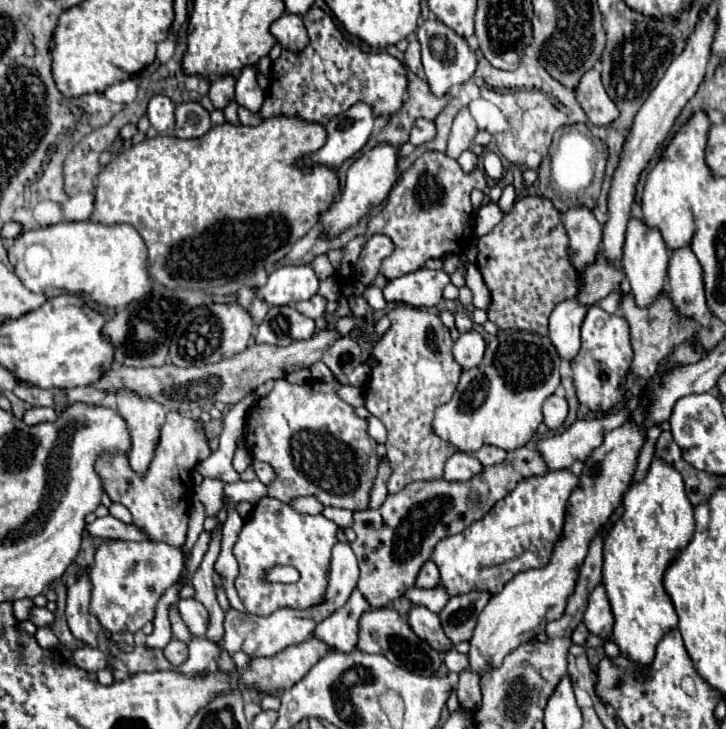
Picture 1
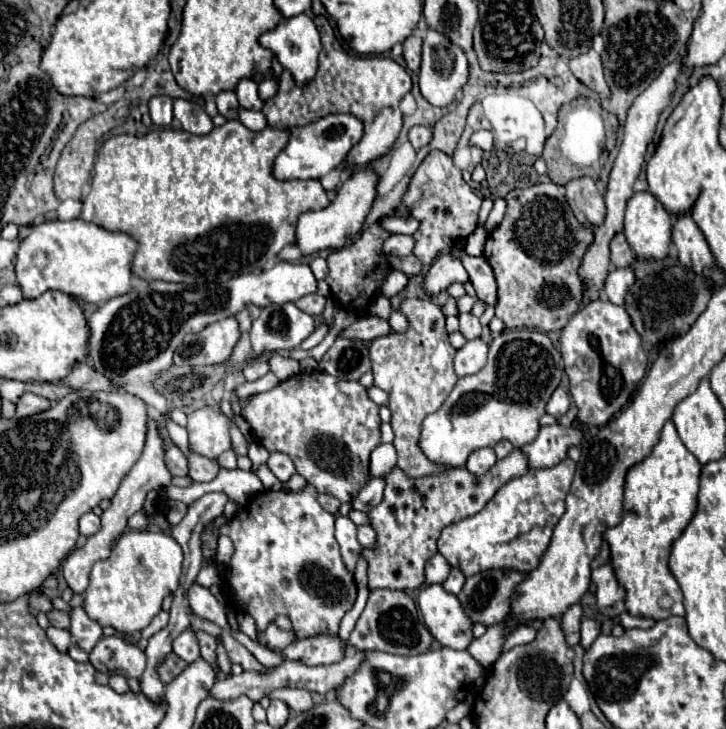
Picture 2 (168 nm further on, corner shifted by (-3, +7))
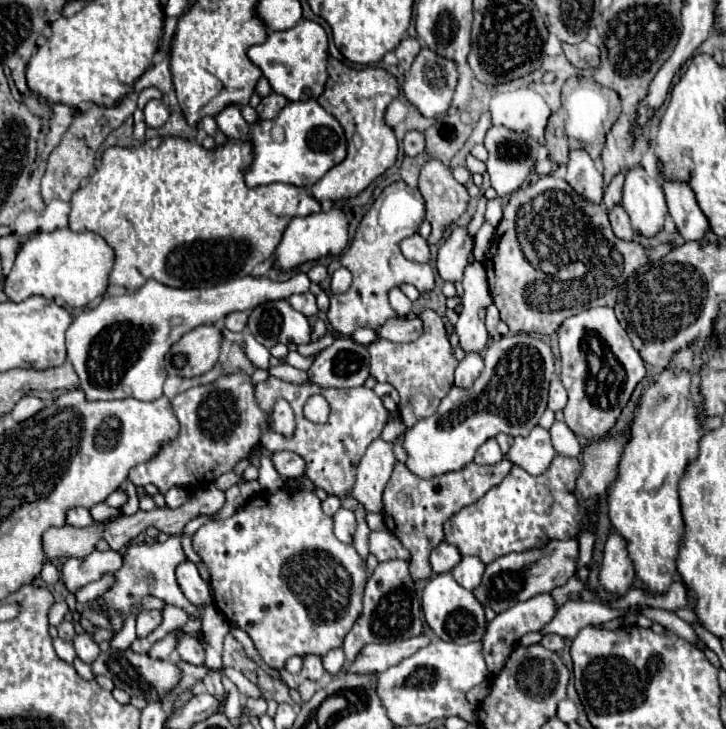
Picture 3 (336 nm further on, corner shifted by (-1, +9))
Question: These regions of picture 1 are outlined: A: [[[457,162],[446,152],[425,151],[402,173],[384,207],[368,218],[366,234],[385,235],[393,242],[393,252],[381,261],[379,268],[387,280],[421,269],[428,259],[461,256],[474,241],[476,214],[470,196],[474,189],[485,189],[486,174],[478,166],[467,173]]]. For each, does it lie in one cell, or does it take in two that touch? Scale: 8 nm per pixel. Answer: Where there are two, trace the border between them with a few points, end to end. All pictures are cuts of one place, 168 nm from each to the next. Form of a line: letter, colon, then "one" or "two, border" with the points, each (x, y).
A: one

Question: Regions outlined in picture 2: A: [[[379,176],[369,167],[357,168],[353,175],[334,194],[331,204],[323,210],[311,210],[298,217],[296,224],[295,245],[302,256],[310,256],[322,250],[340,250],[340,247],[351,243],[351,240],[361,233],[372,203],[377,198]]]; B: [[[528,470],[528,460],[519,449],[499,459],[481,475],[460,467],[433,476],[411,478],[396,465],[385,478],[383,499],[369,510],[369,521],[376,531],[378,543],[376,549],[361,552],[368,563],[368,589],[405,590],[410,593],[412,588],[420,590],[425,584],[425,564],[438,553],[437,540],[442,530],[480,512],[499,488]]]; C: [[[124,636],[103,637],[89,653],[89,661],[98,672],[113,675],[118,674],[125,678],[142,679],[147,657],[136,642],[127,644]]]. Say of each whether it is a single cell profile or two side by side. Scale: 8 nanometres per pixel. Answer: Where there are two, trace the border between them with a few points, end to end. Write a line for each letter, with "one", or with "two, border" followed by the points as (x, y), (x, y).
A: one
B: one
C: one

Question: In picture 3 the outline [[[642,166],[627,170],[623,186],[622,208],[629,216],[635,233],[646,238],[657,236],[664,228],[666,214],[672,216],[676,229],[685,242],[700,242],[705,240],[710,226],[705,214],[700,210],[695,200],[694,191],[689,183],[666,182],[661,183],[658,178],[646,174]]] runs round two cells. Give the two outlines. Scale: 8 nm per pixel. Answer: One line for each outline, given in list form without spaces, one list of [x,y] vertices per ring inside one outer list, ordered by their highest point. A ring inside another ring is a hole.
[[[642,166],[627,170],[623,186],[622,208],[629,216],[632,229],[635,233],[646,238],[657,236],[664,228],[664,219],[668,213],[663,185],[658,178],[646,174]]]
[[[663,183],[667,210],[681,238],[685,242],[705,240],[710,226],[705,214],[695,200],[694,191],[689,183]]]

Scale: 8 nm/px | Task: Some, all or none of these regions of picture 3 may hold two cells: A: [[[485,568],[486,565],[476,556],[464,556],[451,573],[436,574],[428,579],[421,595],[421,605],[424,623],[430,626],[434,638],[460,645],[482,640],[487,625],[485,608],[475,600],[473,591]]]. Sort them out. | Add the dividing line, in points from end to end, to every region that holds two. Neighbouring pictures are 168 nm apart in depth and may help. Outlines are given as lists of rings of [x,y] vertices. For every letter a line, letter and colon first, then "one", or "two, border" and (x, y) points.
A: two, border (451, 573), (461, 585), (472, 591)

